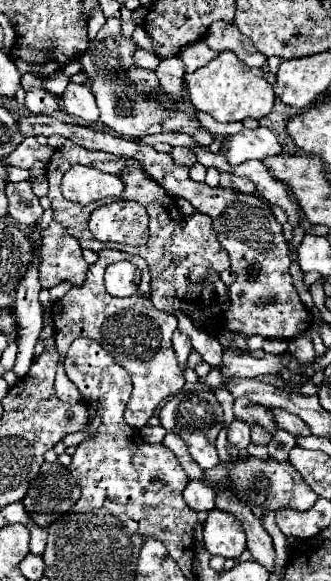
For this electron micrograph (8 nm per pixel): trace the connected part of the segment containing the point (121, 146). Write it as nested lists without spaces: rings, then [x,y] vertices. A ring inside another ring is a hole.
[[[22,114],[16,118],[22,136],[38,136],[38,134],[60,134],[70,138],[72,142],[88,148],[88,150],[102,150],[124,158],[134,158],[146,178],[160,184],[168,196],[186,198],[200,214],[206,214],[214,220],[214,232],[222,248],[230,254],[232,270],[236,280],[230,284],[228,296],[232,306],[224,312],[224,326],[232,332],[240,332],[244,336],[262,336],[262,338],[276,338],[276,340],[290,340],[304,334],[312,324],[312,314],[300,302],[296,288],[292,286],[292,276],[288,274],[290,268],[290,254],[288,244],[282,234],[282,226],[276,222],[268,202],[260,196],[246,196],[238,192],[228,192],[222,188],[210,188],[204,182],[194,182],[188,176],[188,168],[174,168],[174,162],[168,154],[156,152],[152,146],[138,144],[134,140],[126,140],[116,134],[96,132],[90,126],[72,126],[56,120],[54,116],[34,116]],[[262,296],[274,296],[274,304],[260,306],[258,300]]]

